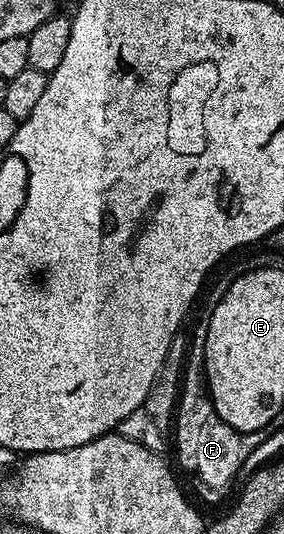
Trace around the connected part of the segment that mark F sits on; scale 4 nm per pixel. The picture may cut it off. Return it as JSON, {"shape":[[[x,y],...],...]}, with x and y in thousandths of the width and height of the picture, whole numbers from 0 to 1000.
{"shape":[[[704,609],[676,620],[676,650],[658,652],[655,678],[641,697],[634,753],[620,757],[613,809],[620,807],[620,852],[634,867],[708,904],[704,927],[761,942],[803,919],[817,895],[845,882],[845,873],[873,860],[873,850],[915,830],[901,811],[849,811],[768,781],[732,742],[718,708],[718,633],[729,610]]]}

